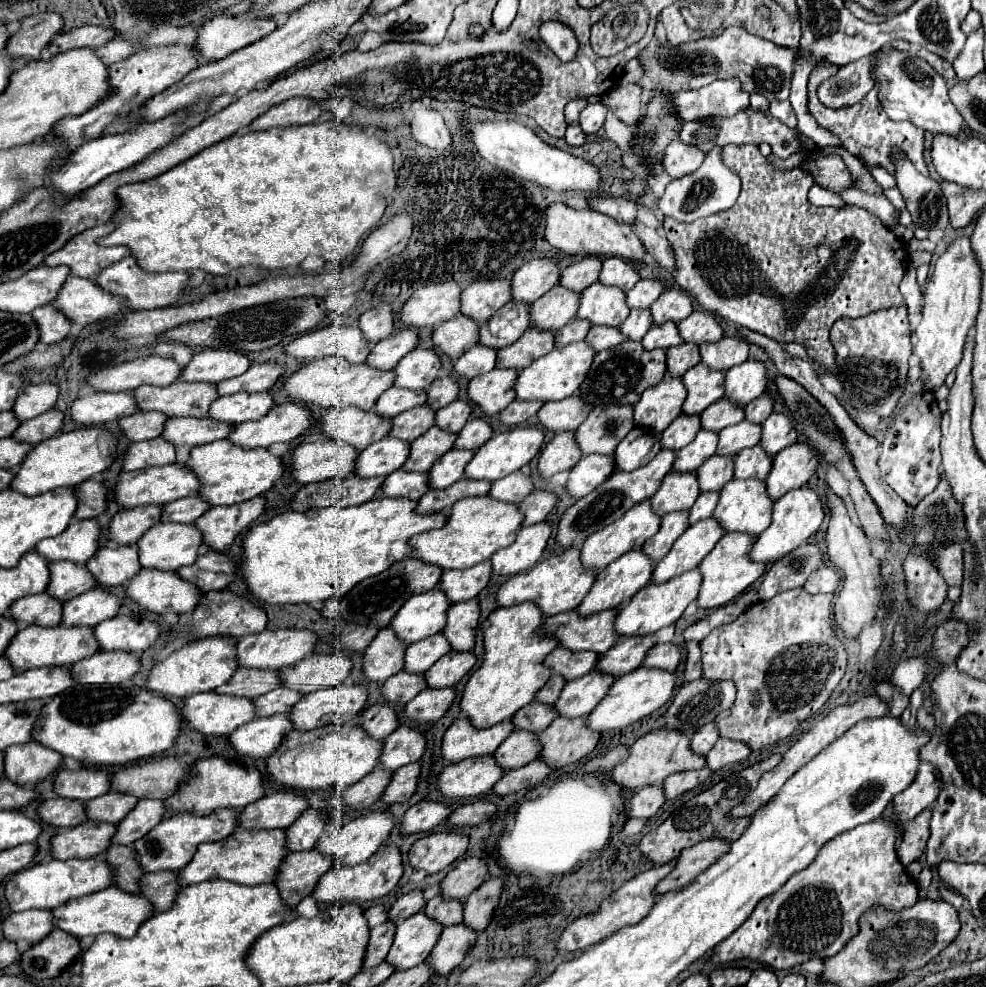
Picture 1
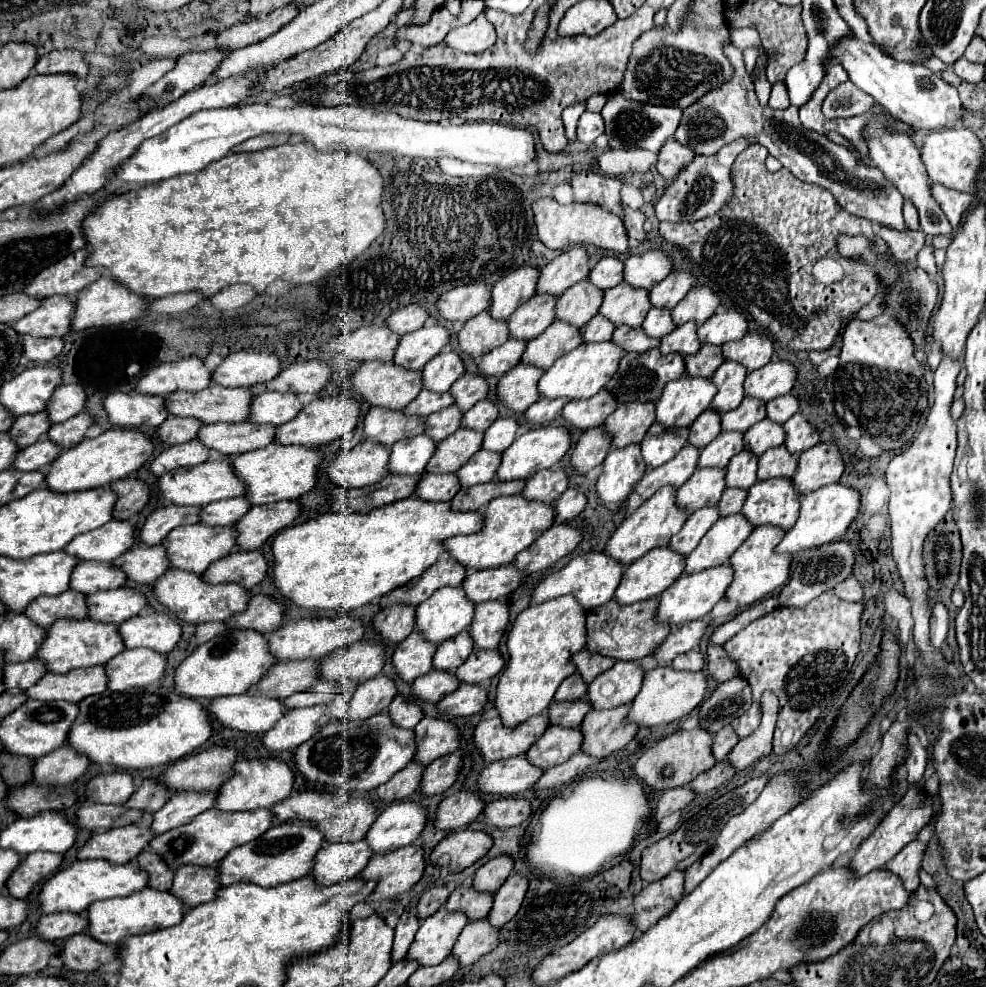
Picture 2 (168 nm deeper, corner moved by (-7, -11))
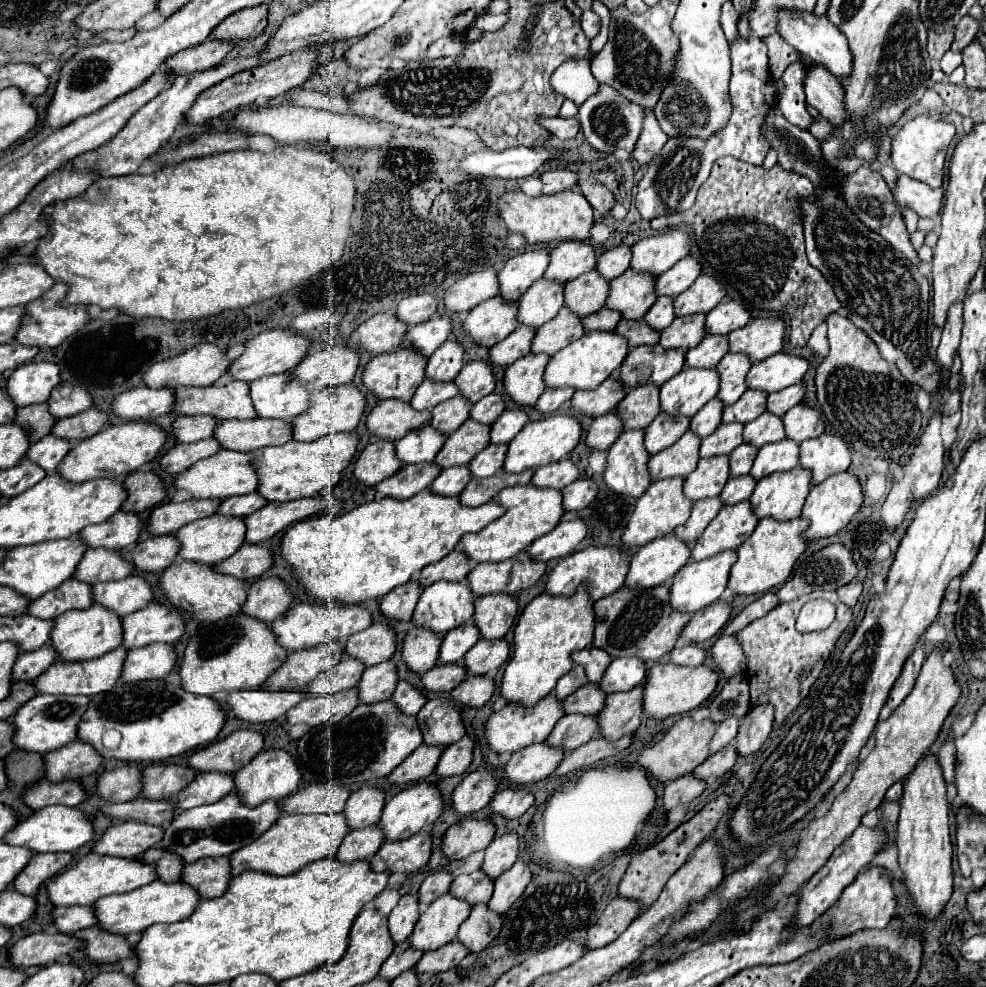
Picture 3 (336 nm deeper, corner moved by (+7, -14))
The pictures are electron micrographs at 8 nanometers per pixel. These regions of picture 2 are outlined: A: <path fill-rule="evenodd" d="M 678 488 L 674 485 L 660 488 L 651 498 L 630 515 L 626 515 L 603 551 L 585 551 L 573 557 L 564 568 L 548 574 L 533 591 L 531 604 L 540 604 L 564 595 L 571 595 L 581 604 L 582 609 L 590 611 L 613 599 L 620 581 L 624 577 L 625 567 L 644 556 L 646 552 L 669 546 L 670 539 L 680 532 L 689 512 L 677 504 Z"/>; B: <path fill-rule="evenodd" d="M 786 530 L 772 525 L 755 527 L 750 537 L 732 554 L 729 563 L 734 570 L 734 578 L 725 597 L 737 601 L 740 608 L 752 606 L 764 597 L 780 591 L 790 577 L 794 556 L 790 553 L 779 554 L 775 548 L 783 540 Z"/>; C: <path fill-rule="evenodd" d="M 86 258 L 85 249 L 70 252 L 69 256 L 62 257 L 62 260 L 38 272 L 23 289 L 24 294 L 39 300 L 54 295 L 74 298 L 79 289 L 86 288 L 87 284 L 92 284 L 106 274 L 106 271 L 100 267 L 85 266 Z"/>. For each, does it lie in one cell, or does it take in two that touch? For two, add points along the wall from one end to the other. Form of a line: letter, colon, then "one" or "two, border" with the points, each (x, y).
A: two, border (603, 550), (617, 559), (624, 567)
B: one
C: one

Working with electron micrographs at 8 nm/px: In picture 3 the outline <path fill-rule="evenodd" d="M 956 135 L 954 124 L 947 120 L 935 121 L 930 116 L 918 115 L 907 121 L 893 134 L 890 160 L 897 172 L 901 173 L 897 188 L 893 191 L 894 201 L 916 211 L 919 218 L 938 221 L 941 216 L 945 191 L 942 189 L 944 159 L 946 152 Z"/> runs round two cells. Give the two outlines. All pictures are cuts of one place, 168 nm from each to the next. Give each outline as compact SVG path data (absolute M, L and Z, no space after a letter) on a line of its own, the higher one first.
M918 115L907 121L902 128L893 134L890 160L893 167L907 177L926 183L933 188L942 188L944 159L946 152L956 135L954 124L947 120L935 121L930 116Z
M901 174L897 188L893 191L893 198L899 206L916 211L919 218L938 221L945 200L945 191Z

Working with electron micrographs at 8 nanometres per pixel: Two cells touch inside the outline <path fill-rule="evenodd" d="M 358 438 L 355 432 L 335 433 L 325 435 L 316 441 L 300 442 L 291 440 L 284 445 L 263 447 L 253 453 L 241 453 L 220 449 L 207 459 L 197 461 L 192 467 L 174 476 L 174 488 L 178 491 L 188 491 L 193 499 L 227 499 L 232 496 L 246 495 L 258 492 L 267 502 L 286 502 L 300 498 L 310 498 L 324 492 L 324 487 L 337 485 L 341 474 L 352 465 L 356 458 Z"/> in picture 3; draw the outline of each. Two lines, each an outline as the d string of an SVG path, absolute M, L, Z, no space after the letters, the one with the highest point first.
M355 432L325 435L316 441L291 440L284 445L263 447L253 452L252 467L258 478L255 492L267 502L286 502L310 498L324 492L324 487L337 485L341 474L356 458L358 438Z
M220 449L207 459L197 461L192 467L174 476L174 488L188 491L193 499L227 499L232 496L246 495L255 492L258 478L252 467L253 453L241 453Z

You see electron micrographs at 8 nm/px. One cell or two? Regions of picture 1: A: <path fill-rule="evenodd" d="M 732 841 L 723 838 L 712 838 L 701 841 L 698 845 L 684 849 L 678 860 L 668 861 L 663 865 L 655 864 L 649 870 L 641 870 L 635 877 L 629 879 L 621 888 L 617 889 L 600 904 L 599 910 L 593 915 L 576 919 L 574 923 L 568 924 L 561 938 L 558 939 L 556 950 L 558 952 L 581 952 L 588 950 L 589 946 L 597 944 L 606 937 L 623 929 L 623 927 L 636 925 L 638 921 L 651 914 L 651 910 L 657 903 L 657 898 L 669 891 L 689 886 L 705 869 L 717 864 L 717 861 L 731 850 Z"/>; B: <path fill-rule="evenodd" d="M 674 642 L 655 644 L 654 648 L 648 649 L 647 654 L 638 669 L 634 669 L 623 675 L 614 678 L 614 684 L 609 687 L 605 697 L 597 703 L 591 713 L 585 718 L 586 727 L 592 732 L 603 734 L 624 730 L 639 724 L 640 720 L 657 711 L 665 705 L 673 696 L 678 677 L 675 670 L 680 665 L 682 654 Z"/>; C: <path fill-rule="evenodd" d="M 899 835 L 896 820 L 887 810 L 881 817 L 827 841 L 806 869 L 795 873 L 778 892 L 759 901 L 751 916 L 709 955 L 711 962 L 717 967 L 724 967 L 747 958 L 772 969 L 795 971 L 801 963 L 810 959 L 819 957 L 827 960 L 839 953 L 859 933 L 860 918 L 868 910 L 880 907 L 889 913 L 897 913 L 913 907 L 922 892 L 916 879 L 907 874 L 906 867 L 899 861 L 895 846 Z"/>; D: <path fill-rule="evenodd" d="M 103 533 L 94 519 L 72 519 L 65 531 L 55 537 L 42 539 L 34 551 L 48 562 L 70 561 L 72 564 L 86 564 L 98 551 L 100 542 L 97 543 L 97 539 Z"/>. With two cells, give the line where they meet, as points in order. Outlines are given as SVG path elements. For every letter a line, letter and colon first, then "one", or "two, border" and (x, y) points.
A: two, border (677, 860), (675, 867), (655, 886), (654, 892), (658, 895)
B: two, border (641, 666), (658, 668), (674, 672)
C: one
D: one

